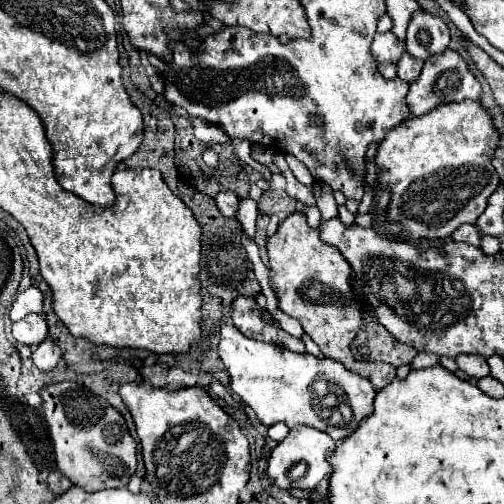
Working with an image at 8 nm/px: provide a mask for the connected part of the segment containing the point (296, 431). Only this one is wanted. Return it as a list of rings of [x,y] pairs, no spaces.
[[[296,426],[290,430],[290,434],[274,448],[270,456],[270,476],[276,480],[278,488],[290,490],[290,488],[306,488],[314,490],[326,476],[330,476],[330,464],[326,464],[328,452],[334,450],[334,440],[324,434],[322,430],[314,430],[310,426]]]

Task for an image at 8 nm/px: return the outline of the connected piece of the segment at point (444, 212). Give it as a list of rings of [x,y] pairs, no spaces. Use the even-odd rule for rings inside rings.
[[[474,100],[438,106],[430,114],[408,118],[390,130],[374,158],[380,168],[380,186],[390,190],[386,220],[398,222],[410,244],[418,238],[444,240],[458,226],[476,224],[498,186],[498,174],[490,164],[498,142],[500,134],[494,130],[490,114]]]

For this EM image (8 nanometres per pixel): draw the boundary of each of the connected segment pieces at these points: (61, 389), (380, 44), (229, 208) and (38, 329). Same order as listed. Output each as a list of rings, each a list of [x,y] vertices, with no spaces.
[[[72,380],[44,386],[40,396],[58,470],[86,492],[124,488],[136,470],[136,442],[122,414]]]
[[[392,32],[376,34],[372,42],[372,54],[378,62],[398,62],[398,58],[404,52],[404,42],[400,42]]]
[[[226,190],[226,192],[220,192],[220,194],[218,194],[214,200],[216,200],[218,210],[220,210],[220,212],[222,212],[226,218],[234,218],[234,216],[236,216],[238,202],[240,202],[238,194],[234,194],[234,192]]]
[[[30,314],[12,326],[12,336],[16,342],[26,344],[26,346],[38,346],[40,342],[46,340],[48,336],[48,326],[42,314]]]

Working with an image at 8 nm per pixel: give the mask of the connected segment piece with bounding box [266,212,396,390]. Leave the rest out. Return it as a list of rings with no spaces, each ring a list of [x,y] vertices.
[[[302,212],[290,214],[280,222],[278,230],[268,236],[268,268],[272,270],[272,288],[278,298],[278,308],[296,318],[304,332],[320,346],[326,358],[342,362],[350,372],[370,378],[376,390],[382,390],[396,378],[396,368],[384,362],[354,360],[350,352],[350,342],[362,326],[362,308],[350,286],[350,264],[342,254],[320,240],[320,232],[306,224]]]

